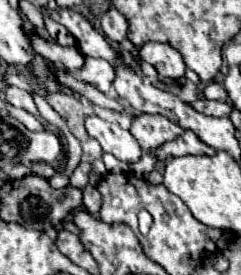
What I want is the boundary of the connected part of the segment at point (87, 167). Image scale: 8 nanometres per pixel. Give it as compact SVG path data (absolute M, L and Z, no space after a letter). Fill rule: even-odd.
M102 160L98 161L98 163L95 163L94 165L90 162L82 162L82 164L72 172L72 176L70 176L70 184L82 190L84 186L88 185L88 176L91 172L99 172L99 174L102 174L102 164L104 164Z

